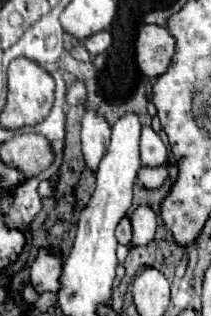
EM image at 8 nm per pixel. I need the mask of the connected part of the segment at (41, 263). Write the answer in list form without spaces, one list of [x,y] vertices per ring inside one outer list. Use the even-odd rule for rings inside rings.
[[[39,250],[37,258],[31,264],[31,272],[29,272],[29,282],[33,284],[33,288],[41,294],[41,292],[57,292],[59,290],[59,274],[61,274],[61,264],[63,260],[59,256],[55,256],[49,250]]]

